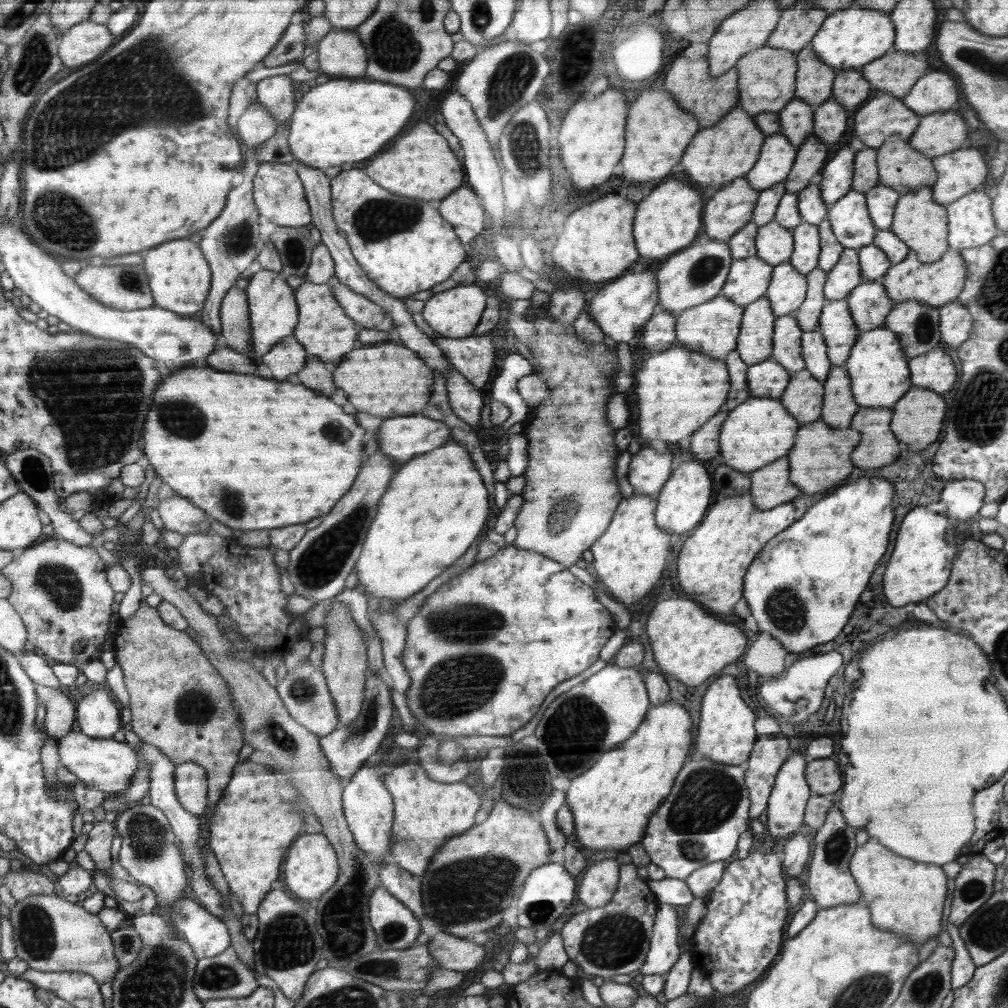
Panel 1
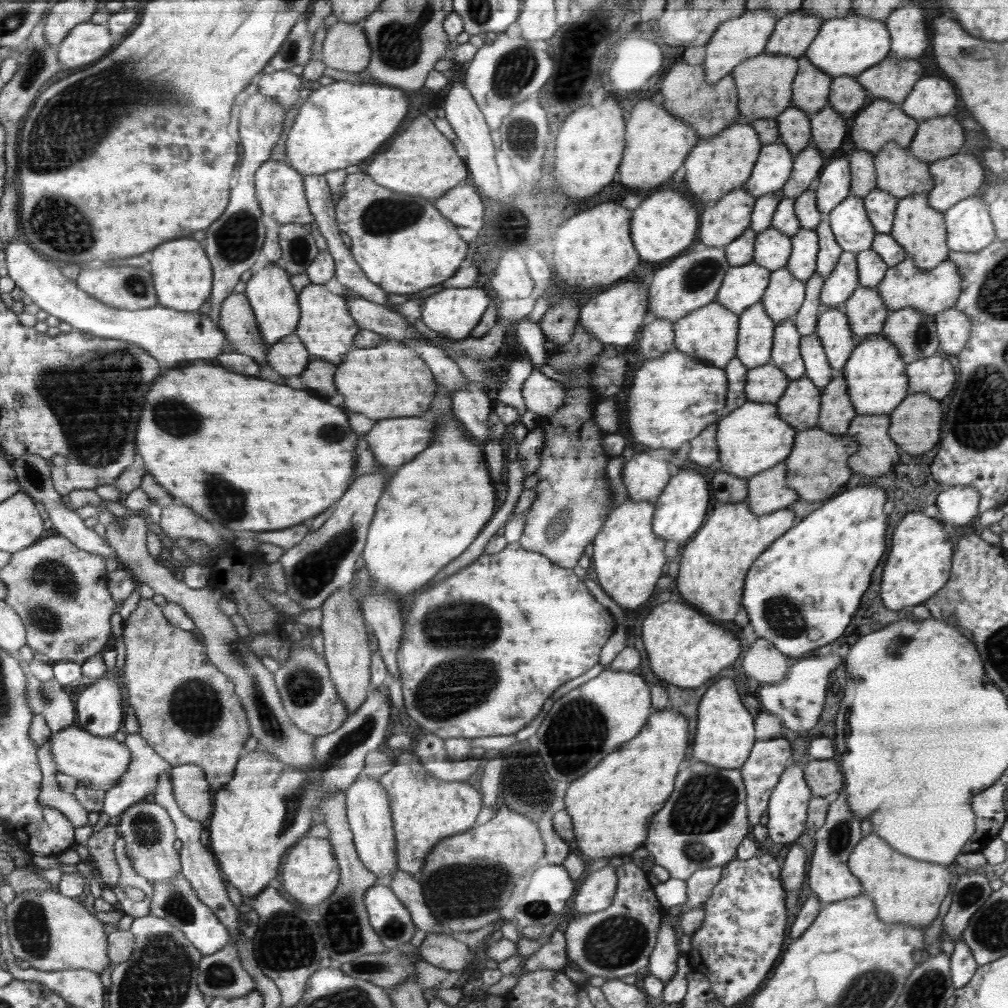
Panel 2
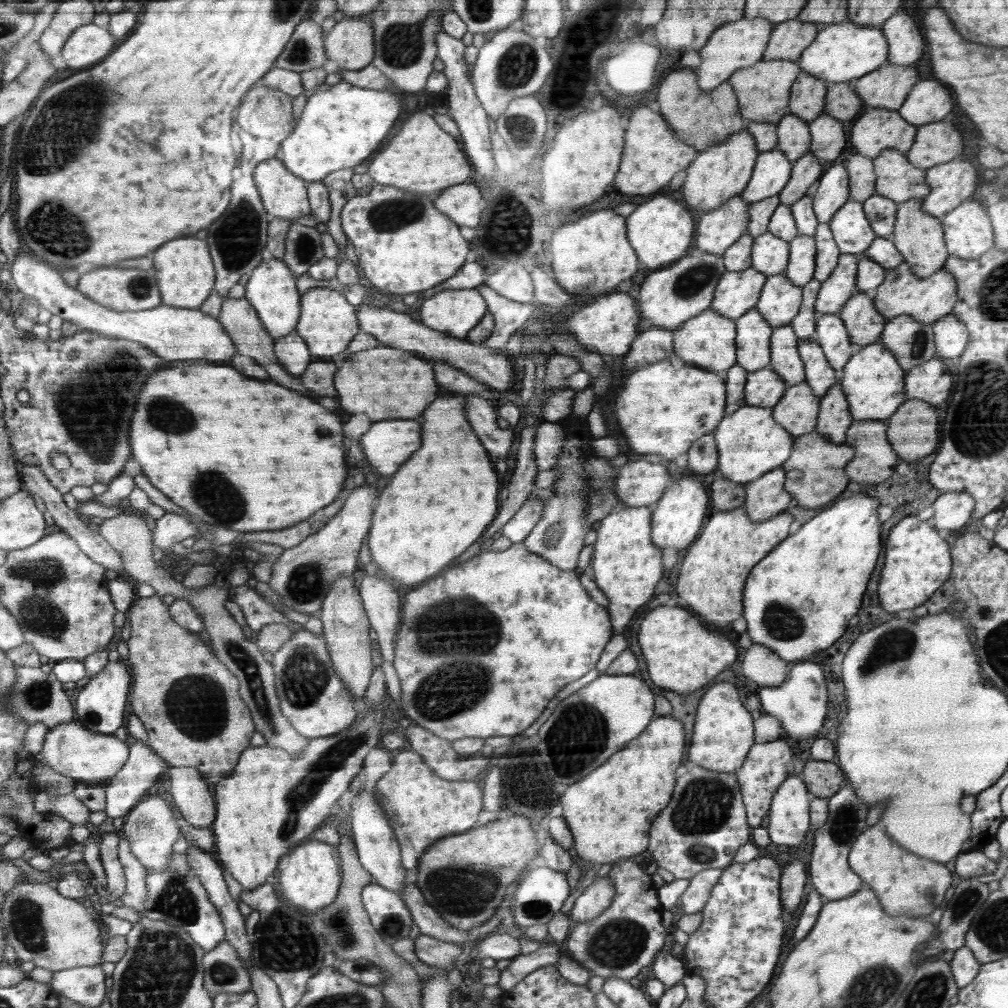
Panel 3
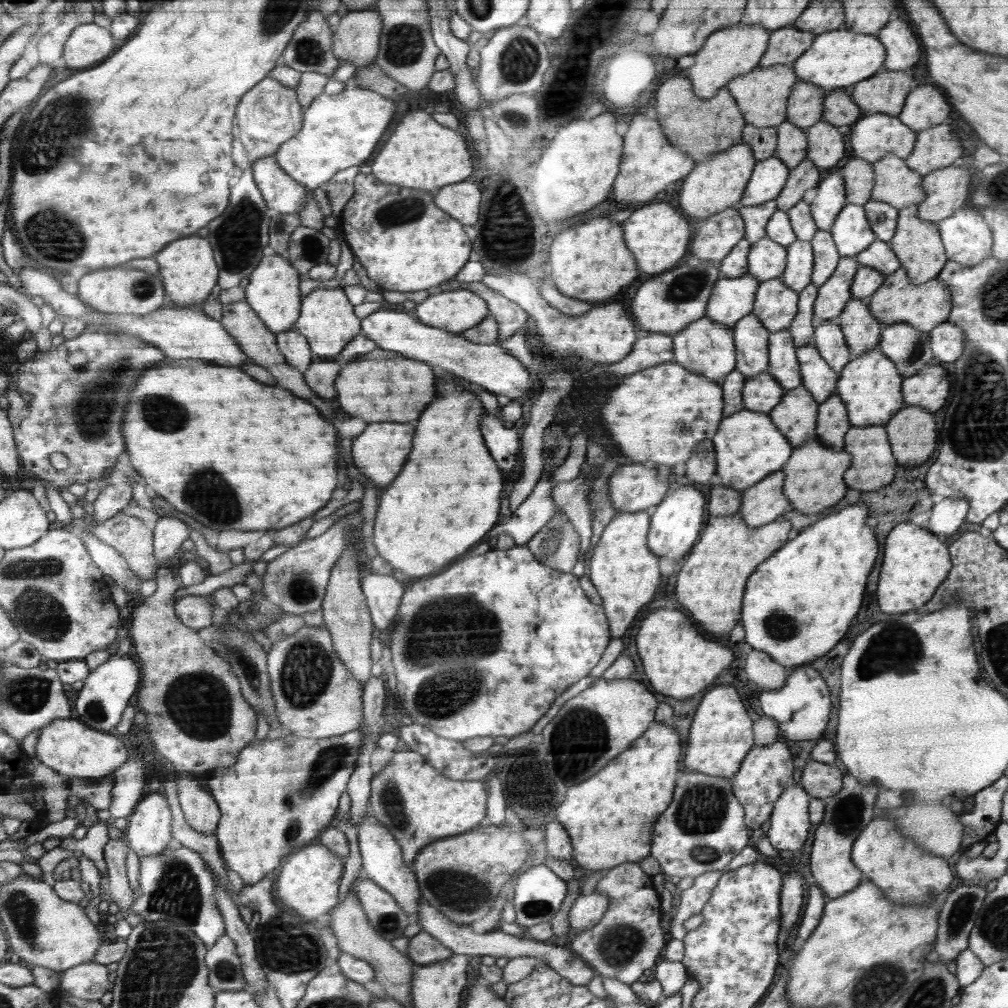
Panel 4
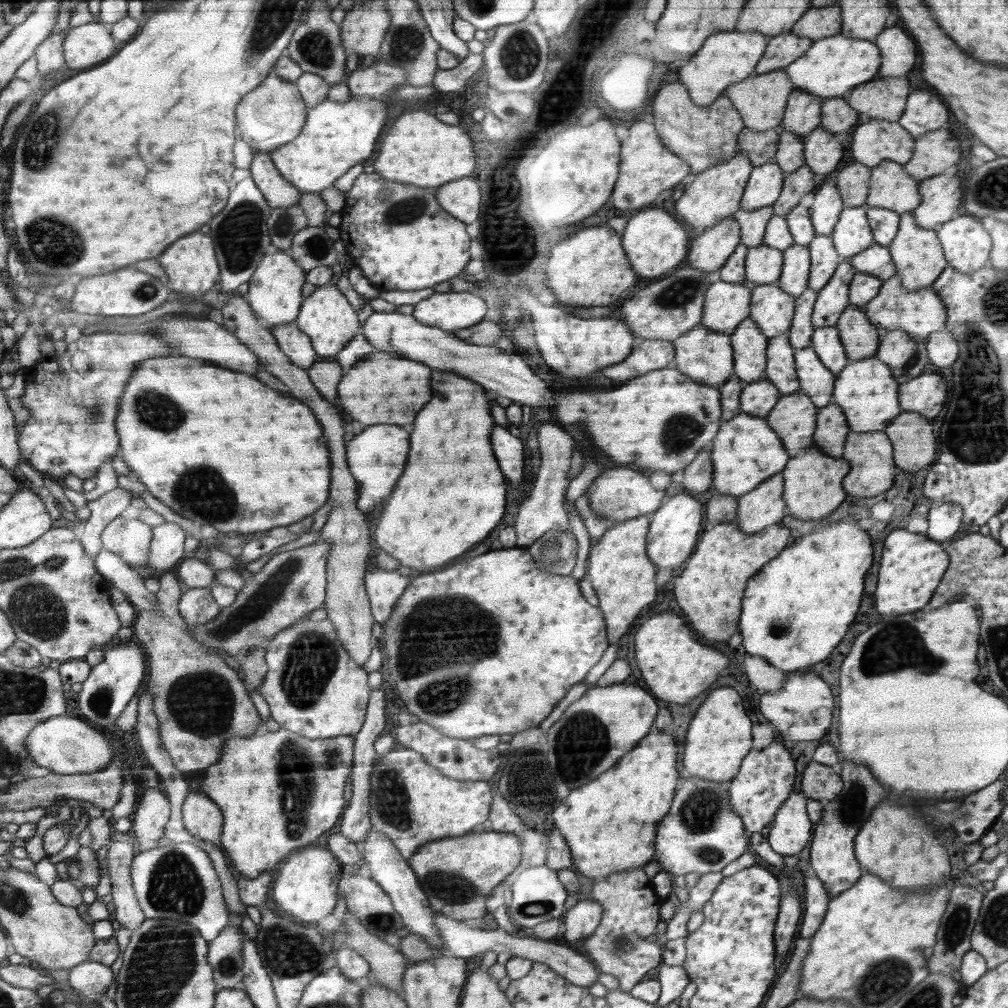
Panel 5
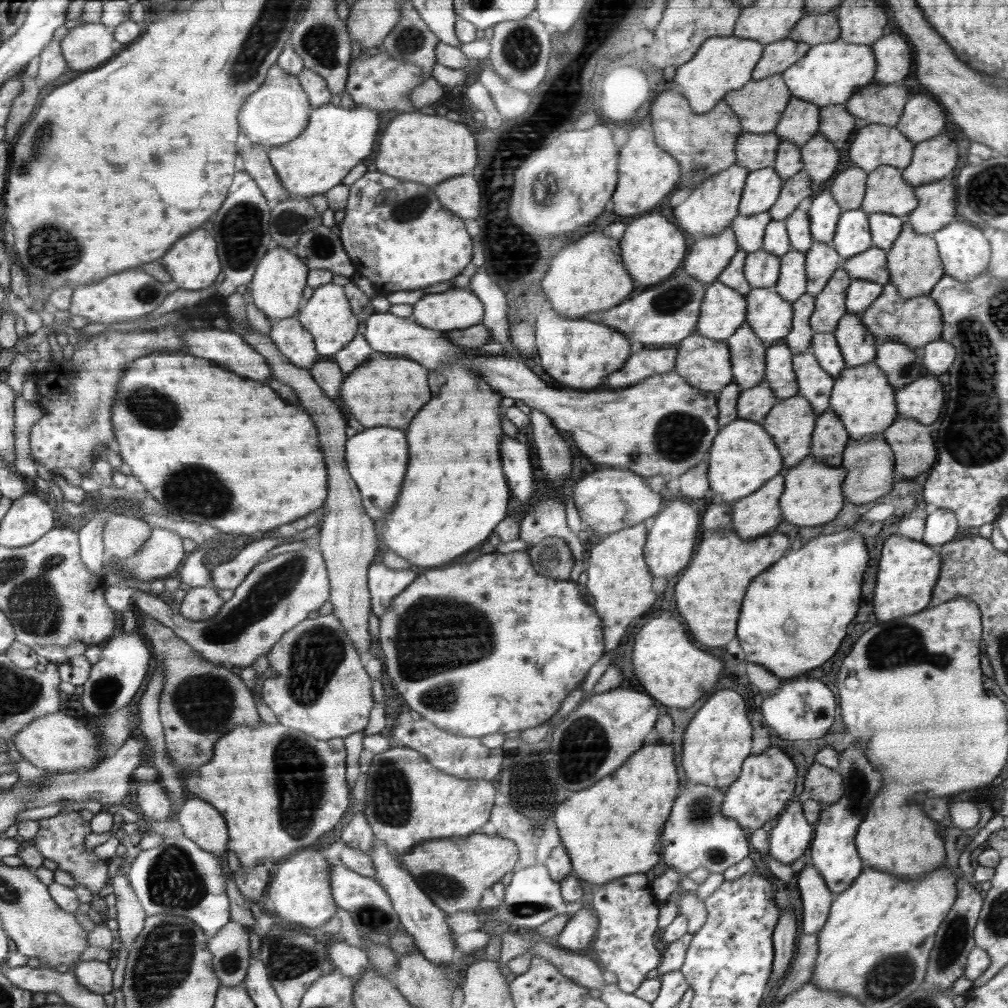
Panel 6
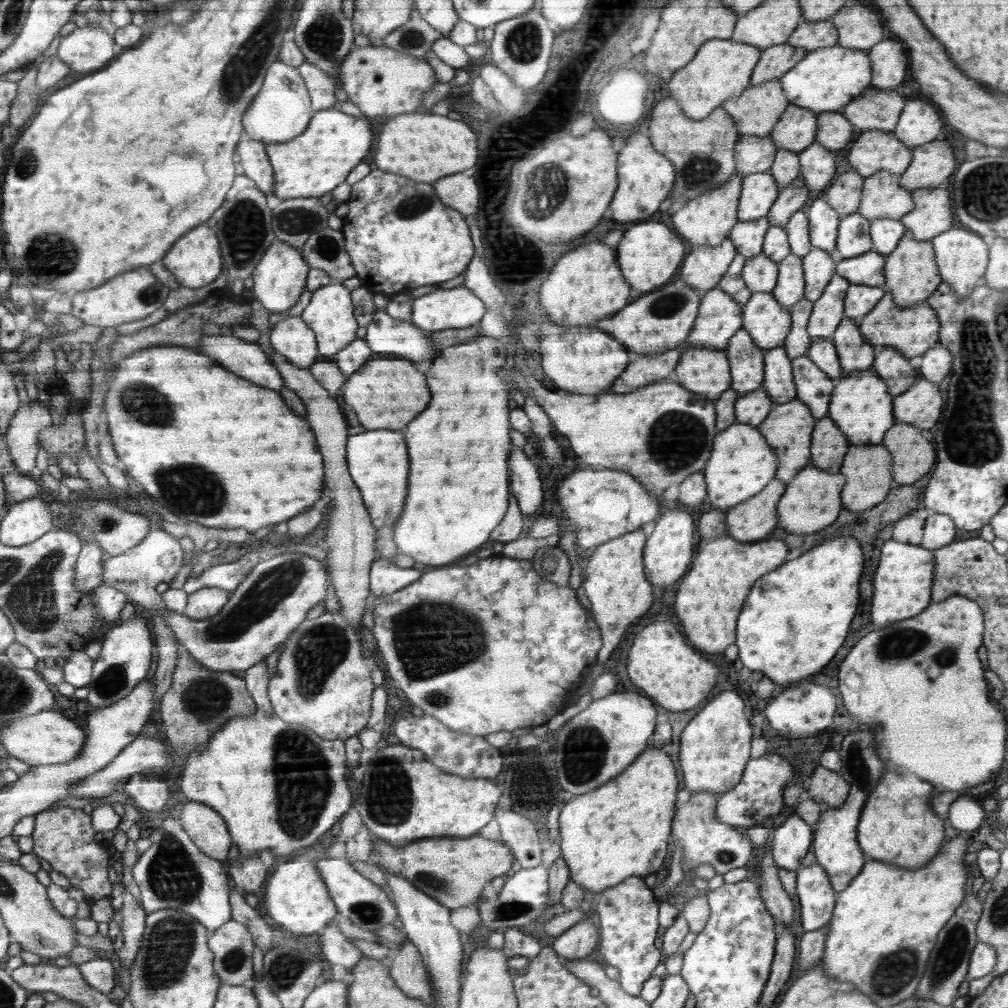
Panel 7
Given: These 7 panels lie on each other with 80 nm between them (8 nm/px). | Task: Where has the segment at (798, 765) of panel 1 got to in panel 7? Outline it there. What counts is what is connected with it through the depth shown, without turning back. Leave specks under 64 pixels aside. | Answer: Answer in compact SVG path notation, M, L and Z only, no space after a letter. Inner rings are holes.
M795 810L778 820L771 850L777 866L792 872L800 870L802 859L811 850L814 837L814 826L806 824L805 820L795 814Z

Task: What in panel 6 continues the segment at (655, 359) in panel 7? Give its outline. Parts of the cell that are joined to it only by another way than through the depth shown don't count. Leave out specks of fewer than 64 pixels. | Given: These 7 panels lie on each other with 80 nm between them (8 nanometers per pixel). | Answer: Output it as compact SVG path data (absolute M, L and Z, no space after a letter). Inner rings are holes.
M648 345L639 347L634 356L629 356L625 366L608 376L610 388L626 388L652 376L674 370L677 359L677 346Z

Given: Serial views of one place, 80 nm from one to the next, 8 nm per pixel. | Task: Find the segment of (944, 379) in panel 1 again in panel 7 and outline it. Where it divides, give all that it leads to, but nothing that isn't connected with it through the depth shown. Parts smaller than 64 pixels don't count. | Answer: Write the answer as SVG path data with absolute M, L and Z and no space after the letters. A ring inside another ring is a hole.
M918 378L908 389L893 400L893 415L896 422L914 424L923 430L941 420L944 400L940 398L938 384Z

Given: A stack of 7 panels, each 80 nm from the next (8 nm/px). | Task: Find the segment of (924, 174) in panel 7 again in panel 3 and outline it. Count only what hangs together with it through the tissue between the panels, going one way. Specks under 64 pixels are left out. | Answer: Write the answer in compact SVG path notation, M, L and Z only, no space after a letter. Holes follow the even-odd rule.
M938 121L917 127L913 148L905 154L918 168L929 168L955 160L962 152L962 136L952 122Z

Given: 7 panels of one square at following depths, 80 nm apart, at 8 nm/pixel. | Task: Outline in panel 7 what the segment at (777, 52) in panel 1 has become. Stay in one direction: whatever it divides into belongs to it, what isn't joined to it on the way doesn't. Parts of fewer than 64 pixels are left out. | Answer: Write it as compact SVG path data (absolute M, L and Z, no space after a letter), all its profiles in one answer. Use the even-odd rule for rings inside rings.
M778 79L754 85L721 105L737 122L740 136L769 136L789 107L784 86Z

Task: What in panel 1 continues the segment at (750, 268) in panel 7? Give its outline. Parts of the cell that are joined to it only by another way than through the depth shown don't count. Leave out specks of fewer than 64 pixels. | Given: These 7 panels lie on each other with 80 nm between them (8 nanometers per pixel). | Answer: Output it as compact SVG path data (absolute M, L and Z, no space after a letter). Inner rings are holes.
M772 220L757 229L756 255L775 267L792 257L794 243L793 231L778 225Z

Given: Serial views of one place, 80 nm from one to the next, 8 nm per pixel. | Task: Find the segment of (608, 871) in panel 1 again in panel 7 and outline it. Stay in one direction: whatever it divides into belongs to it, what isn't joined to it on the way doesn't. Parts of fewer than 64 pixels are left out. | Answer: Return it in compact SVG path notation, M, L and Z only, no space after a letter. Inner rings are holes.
M590 918L579 922L565 934L556 937L552 948L557 956L565 960L578 960L592 954L598 946L598 932Z

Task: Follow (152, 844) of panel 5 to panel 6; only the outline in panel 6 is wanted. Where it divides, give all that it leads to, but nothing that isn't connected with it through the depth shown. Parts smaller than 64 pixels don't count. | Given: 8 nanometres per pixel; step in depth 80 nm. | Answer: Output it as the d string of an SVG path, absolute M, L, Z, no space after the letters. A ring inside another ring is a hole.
M132 777L132 786L134 786L134 792L136 792L136 802L138 802L138 808L142 812L142 816L146 815L148 818L164 821L172 816L170 813L171 803L168 800L168 792L165 787L159 782L150 783L137 781Z

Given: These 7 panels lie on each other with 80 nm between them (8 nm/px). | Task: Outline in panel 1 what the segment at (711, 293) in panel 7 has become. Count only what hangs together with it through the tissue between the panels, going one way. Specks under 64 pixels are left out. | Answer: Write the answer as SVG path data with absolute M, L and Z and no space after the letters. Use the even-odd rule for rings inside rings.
M758 258L732 260L728 280L722 287L721 294L733 300L738 306L748 306L765 296L772 282L774 266Z

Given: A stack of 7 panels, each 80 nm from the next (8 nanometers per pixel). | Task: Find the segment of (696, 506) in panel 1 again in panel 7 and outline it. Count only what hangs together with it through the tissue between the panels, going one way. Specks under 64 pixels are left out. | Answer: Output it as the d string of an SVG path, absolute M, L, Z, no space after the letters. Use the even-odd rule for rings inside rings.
M676 504L676 508L667 510L656 521L654 531L648 538L643 550L644 573L646 580L656 586L672 586L676 580L682 578L682 574L688 570L694 554L694 520L692 514L686 510L686 506Z

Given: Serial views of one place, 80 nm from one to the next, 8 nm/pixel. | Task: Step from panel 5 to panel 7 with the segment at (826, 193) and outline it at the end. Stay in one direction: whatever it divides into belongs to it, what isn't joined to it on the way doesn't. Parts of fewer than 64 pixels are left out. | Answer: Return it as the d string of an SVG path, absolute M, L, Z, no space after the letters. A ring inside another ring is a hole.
M827 196L815 199L808 207L809 239L811 246L835 254L837 248L837 232L841 217L827 203Z

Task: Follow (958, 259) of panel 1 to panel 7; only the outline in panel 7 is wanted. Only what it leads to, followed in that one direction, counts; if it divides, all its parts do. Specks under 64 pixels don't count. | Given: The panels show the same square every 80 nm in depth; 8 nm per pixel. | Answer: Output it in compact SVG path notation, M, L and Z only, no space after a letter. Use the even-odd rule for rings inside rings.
M889 290L885 291L878 304L863 316L859 323L862 336L877 352L883 347L892 346L914 362L918 362L926 351L930 351L935 346L938 342L938 328L941 328L940 318L936 318L936 312L930 308L926 300L910 308L900 308Z

